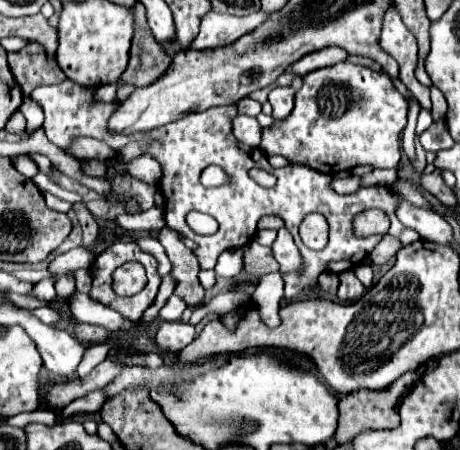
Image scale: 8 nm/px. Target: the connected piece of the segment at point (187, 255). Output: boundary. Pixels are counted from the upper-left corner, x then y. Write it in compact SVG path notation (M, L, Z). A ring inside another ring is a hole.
M163 227L159 231L157 239L165 247L167 257L173 265L171 275L177 283L173 293L177 297L181 297L187 303L187 307L199 307L203 303L203 287L199 285L199 279L197 279L199 265L197 265L195 255L191 255L191 249L187 249L181 243L181 237L179 237L177 231L171 231L171 229Z

